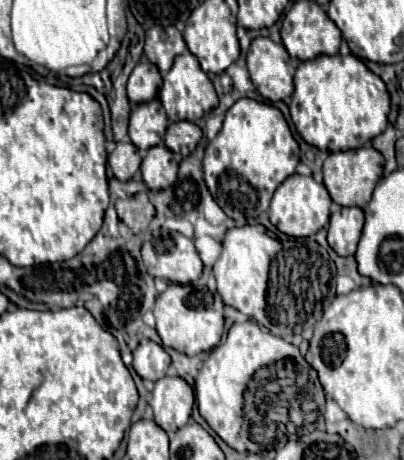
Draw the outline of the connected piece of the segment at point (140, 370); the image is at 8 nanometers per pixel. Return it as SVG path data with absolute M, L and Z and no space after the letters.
M145 340L141 342L133 352L133 368L143 380L159 380L167 374L167 368L171 364L169 354L163 350L163 346Z

